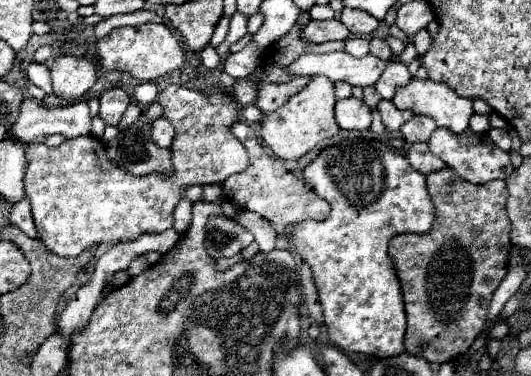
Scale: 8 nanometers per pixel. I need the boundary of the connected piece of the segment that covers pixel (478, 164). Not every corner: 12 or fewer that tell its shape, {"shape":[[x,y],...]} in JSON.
{"shape":[[436,129],[430,151],[468,183],[506,179],[508,153],[484,135]]}

